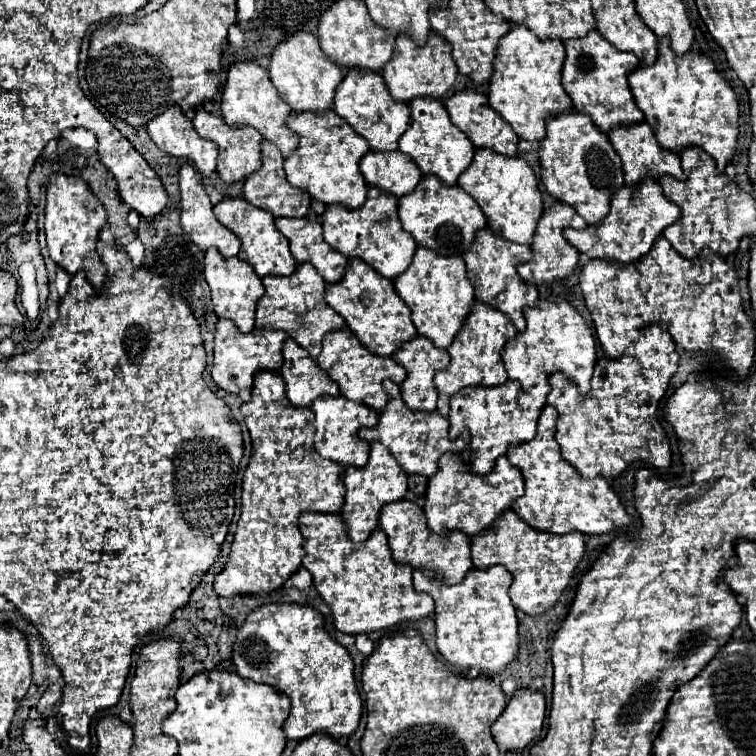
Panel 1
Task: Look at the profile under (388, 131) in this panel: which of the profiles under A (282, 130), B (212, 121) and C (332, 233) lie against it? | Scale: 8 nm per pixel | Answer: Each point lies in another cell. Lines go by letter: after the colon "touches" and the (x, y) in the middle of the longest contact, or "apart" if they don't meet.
A: apart
B: apart
C: apart

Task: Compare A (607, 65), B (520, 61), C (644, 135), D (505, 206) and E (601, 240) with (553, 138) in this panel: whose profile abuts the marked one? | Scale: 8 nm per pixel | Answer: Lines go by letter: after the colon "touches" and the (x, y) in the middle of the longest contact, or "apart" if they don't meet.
A: touches (591, 119)
B: touches (551, 116)
C: touches (618, 156)
D: touches (539, 180)
E: touches (609, 206)

